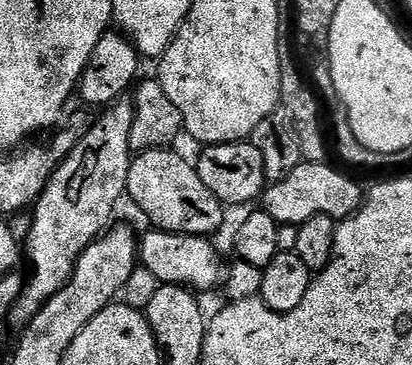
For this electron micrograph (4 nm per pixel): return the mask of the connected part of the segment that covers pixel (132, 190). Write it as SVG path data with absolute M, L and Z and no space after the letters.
M158 147L152 151L138 152L131 160L126 189L126 196L160 231L206 238L214 236L213 233L220 229L225 219L224 204L206 188L194 164L175 149Z

